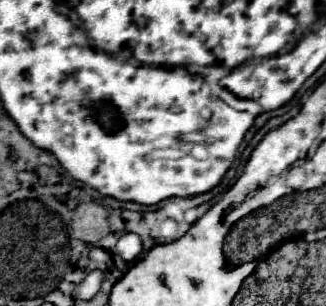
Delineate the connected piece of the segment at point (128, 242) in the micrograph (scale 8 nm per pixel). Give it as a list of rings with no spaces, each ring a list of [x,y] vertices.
[[[131,234],[131,236],[125,236],[121,238],[121,244],[119,244],[119,256],[123,256],[123,260],[135,260],[139,254],[143,252],[143,246],[141,246],[141,238],[137,234]]]

